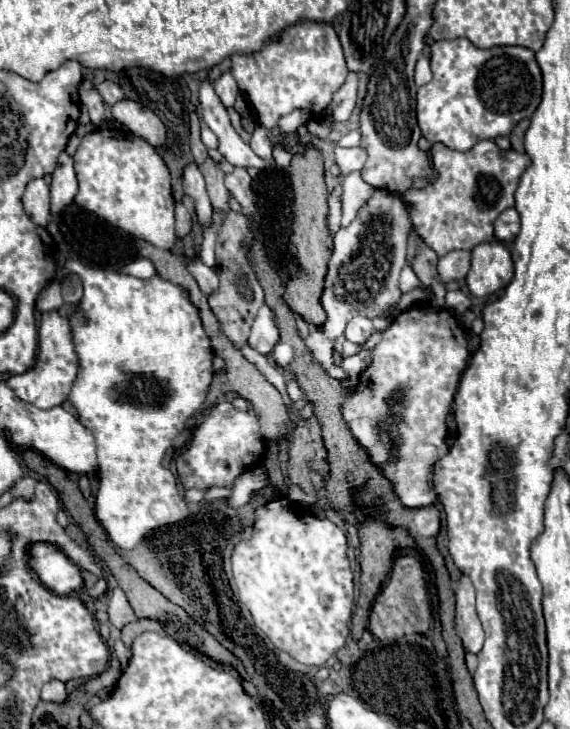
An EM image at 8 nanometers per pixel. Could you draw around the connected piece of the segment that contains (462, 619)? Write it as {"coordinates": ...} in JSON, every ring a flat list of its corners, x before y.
{"coordinates":[[467,575,459,579,455,597,457,597,457,617,455,617,457,635,461,637,465,651,477,655,483,647,485,635,483,635,483,629,481,629,481,623,475,611,475,589]]}

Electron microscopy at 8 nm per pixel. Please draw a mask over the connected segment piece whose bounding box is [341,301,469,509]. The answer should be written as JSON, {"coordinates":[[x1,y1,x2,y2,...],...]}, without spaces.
{"coordinates":[[427,301,415,303,383,331,367,369,341,407,355,441,389,479,403,507,415,509,437,501,435,495,429,495,429,475,435,461,449,451,445,419,467,361,467,335,453,311,435,309]]}

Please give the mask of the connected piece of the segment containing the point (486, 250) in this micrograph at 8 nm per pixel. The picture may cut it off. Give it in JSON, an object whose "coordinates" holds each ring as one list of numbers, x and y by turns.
{"coordinates":[[481,243,471,251,467,287,473,297,485,297,507,287,513,273,511,253,501,243]]}

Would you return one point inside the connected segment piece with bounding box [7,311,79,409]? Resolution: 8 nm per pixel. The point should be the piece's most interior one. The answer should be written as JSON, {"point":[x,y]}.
{"point":[47,383]}

